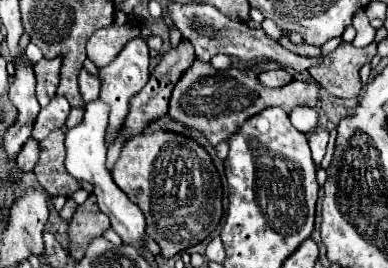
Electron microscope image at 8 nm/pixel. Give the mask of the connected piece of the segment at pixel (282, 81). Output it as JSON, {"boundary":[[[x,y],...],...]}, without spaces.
{"boundary":[[[275,68],[275,70],[267,70],[267,72],[261,72],[259,74],[259,80],[263,82],[263,86],[269,86],[269,88],[279,88],[279,86],[285,86],[293,80],[293,76],[285,70],[285,68]]]}

